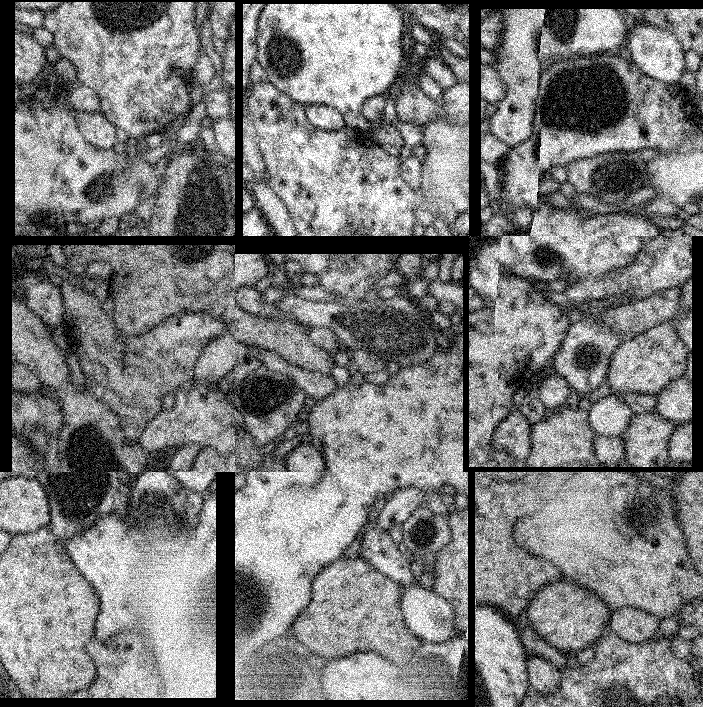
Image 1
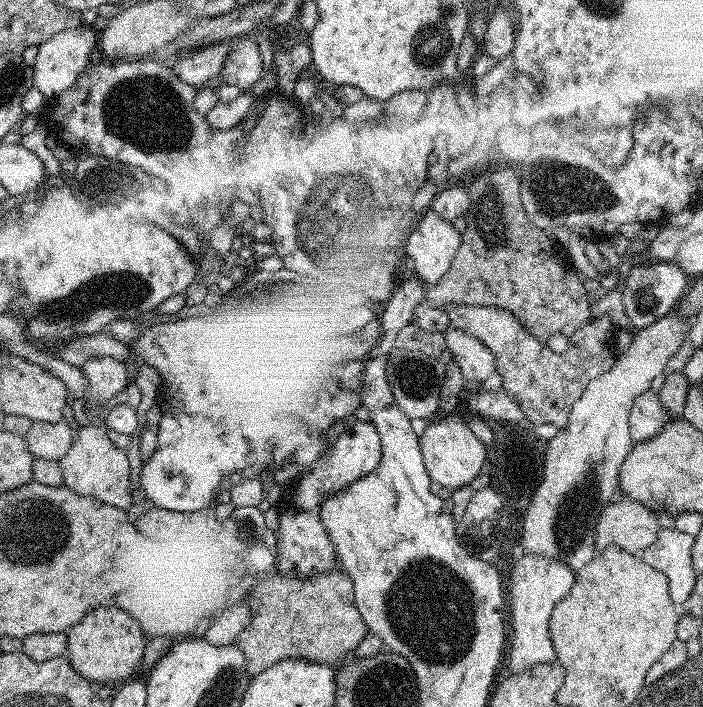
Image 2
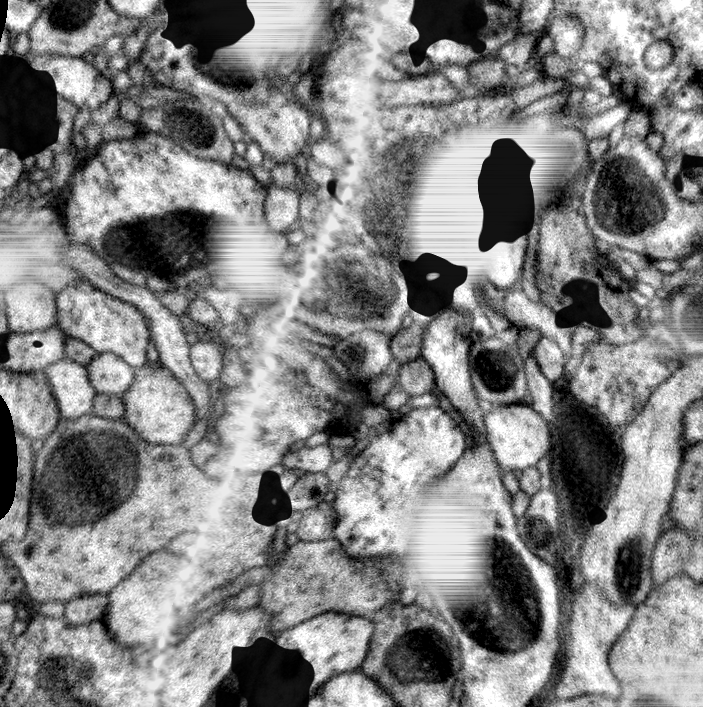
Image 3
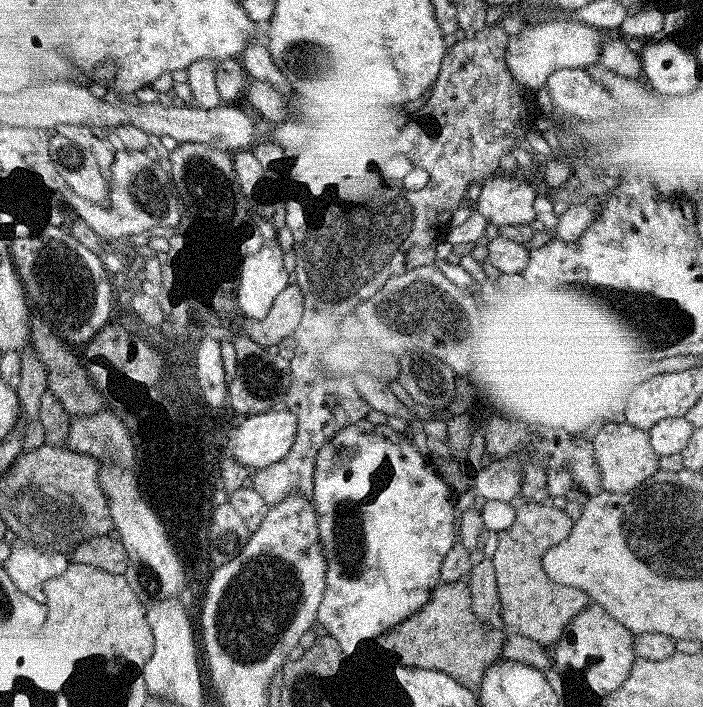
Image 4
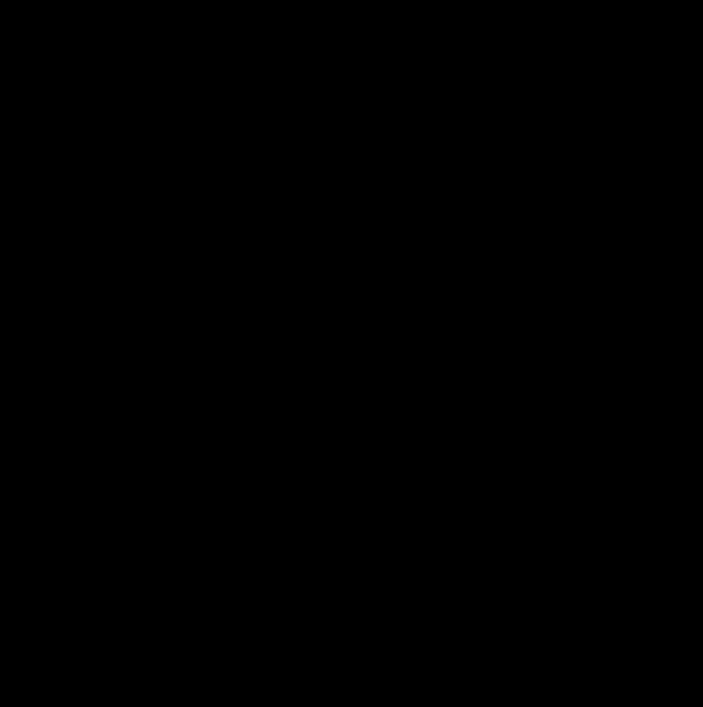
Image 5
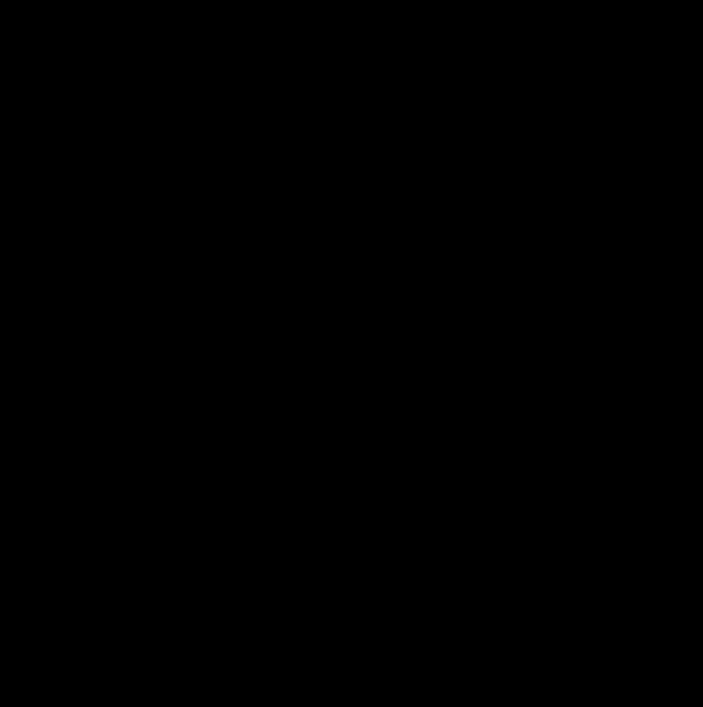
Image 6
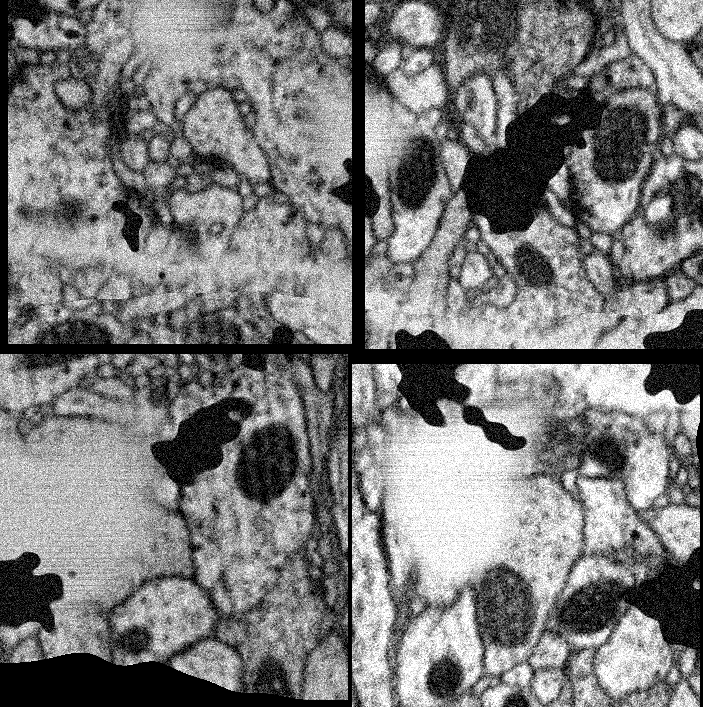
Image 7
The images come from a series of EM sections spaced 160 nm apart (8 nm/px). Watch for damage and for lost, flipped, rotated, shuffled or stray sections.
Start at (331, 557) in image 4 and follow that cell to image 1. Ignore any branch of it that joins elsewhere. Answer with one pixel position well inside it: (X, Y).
(305, 463)

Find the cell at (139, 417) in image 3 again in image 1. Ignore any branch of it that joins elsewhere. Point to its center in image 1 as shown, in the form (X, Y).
(567, 438)

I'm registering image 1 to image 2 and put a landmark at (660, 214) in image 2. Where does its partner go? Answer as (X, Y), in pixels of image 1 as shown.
(45, 209)

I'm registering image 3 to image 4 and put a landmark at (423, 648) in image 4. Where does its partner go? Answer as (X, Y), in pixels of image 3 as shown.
(316, 601)

